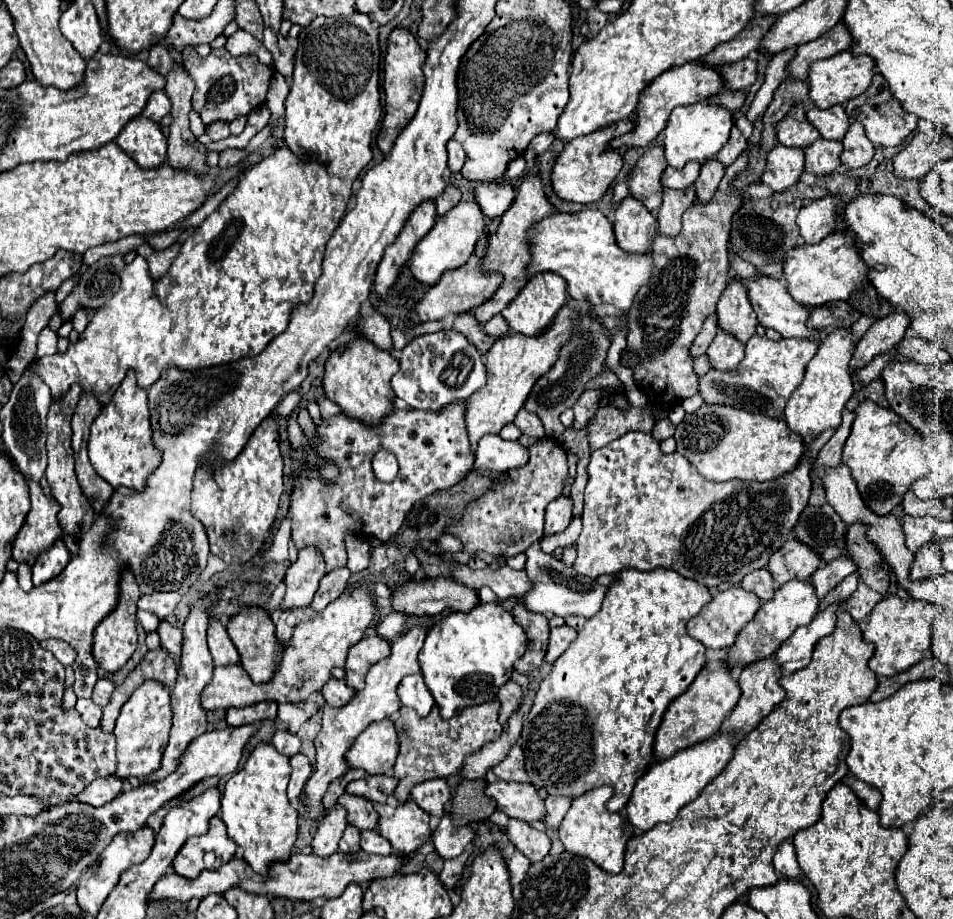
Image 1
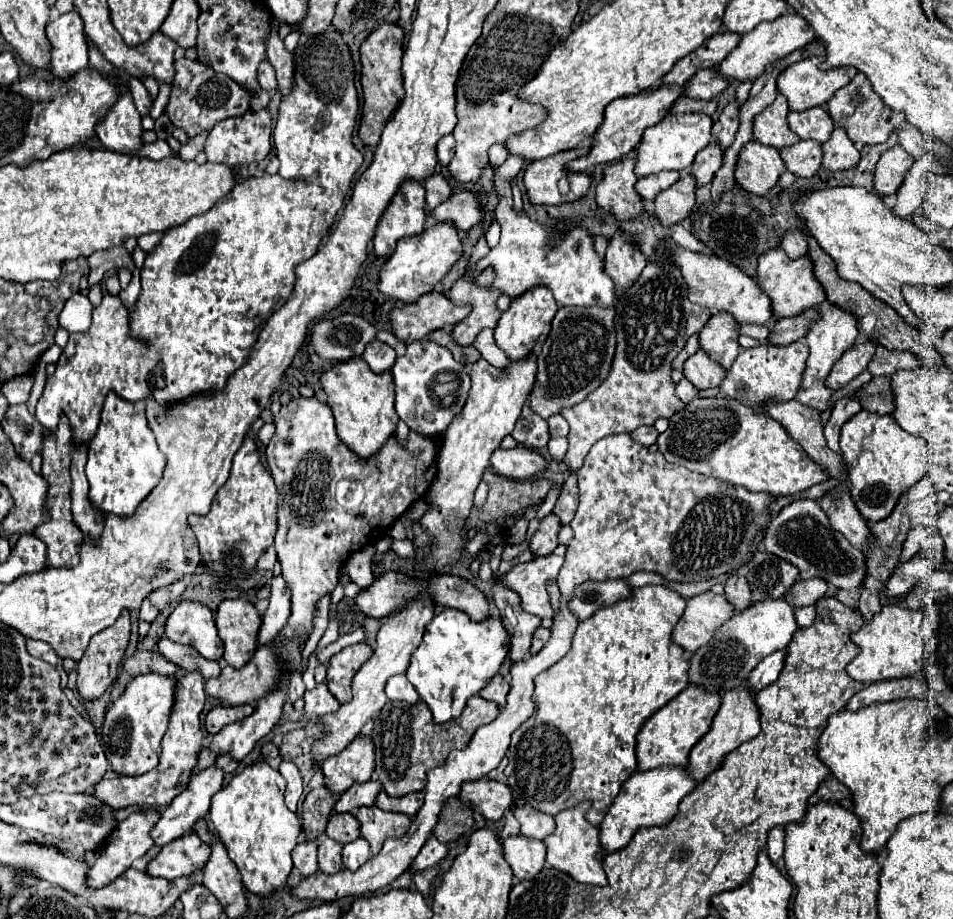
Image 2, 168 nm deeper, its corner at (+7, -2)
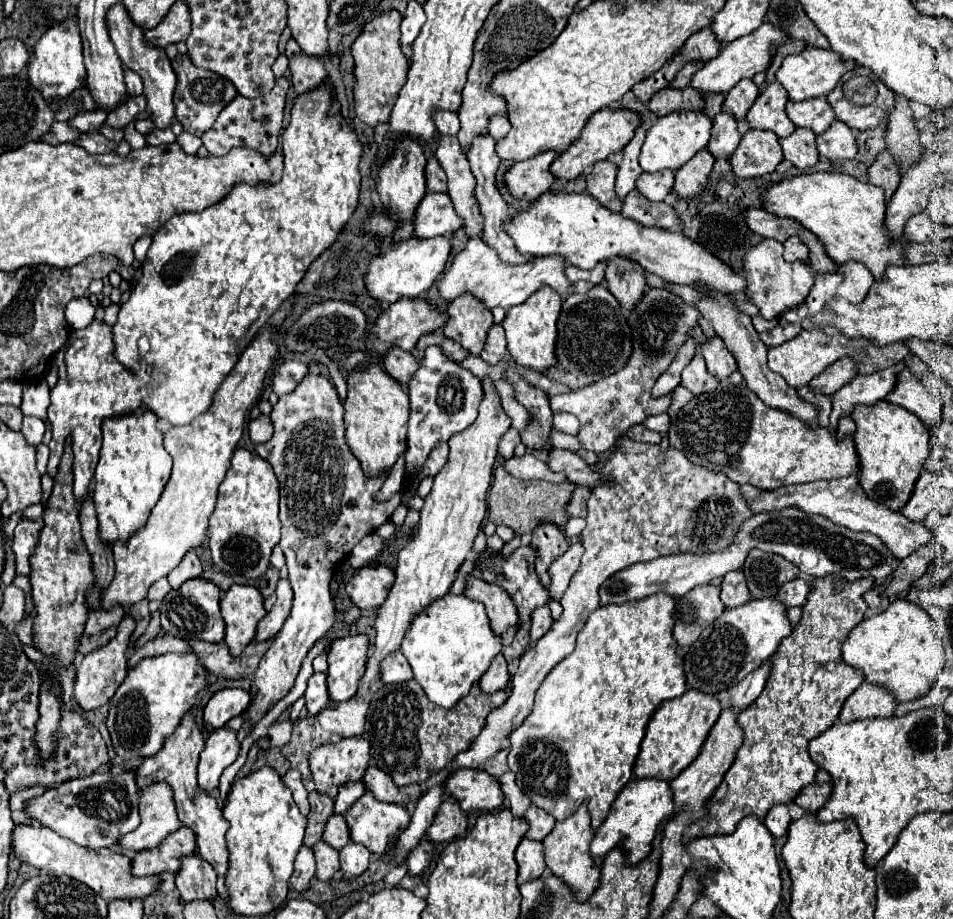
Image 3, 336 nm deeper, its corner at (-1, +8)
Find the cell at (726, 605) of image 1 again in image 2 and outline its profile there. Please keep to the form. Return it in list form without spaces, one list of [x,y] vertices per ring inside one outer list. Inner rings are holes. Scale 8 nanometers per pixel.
[[[703,592],[687,600],[687,608],[677,622],[671,640],[687,652],[707,644],[715,630],[735,614],[735,608],[721,594]]]

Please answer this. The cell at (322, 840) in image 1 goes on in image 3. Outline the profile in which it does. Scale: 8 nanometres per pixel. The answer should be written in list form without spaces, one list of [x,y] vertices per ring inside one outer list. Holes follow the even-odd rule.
[[[301,846],[295,860],[295,872],[291,876],[291,888],[299,892],[309,888],[313,876],[315,876],[315,852],[311,846]]]

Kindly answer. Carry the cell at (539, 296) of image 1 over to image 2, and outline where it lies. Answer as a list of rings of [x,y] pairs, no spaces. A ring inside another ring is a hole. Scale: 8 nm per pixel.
[[[539,286],[539,288],[533,288],[529,292],[525,292],[523,296],[515,298],[509,306],[507,312],[501,314],[499,322],[497,322],[497,328],[495,328],[495,344],[507,354],[509,360],[523,360],[527,358],[529,354],[535,352],[537,344],[541,344],[549,330],[551,330],[551,320],[557,312],[557,304],[555,304],[555,298],[551,294],[551,290]]]

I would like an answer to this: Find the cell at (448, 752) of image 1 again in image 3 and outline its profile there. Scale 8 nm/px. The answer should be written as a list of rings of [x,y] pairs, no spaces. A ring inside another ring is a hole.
[[[415,682],[403,684],[383,684],[371,698],[367,712],[365,736],[371,742],[371,756],[377,766],[393,776],[397,786],[407,786],[413,782],[427,782],[433,774],[441,772],[455,754],[465,750],[471,740],[485,726],[485,718],[493,708],[505,704],[507,692],[485,694],[477,684],[471,688],[469,696],[461,700],[459,706],[445,710],[431,704],[423,688]]]

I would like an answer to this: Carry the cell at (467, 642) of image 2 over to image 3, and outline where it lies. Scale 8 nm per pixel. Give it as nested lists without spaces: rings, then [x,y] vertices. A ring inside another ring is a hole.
[[[449,592],[435,604],[427,606],[419,616],[415,616],[415,622],[411,624],[401,646],[405,656],[401,652],[387,656],[387,660],[381,664],[381,680],[383,684],[399,684],[413,680],[415,674],[415,680],[425,690],[427,698],[433,704],[449,710],[469,694],[469,688],[479,682],[479,678],[491,666],[493,658],[501,654],[501,650],[501,636],[491,630],[483,604],[463,594],[457,596]]]

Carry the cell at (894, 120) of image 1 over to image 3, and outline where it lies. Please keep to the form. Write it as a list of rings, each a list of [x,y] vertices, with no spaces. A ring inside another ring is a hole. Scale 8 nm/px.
[[[857,66],[855,70],[851,70],[827,96],[829,104],[833,106],[835,110],[835,116],[841,120],[841,122],[847,122],[849,128],[853,130],[871,130],[871,128],[877,128],[879,124],[883,124],[887,118],[889,118],[889,112],[895,108],[895,94],[891,90],[887,90],[887,86],[875,78],[875,74],[869,70],[869,68],[863,68],[863,66]],[[851,76],[867,76],[867,78],[873,78],[875,84],[877,84],[877,90],[879,90],[879,96],[873,104],[869,106],[853,106],[851,102],[847,102],[843,98],[843,82],[849,80]]]

